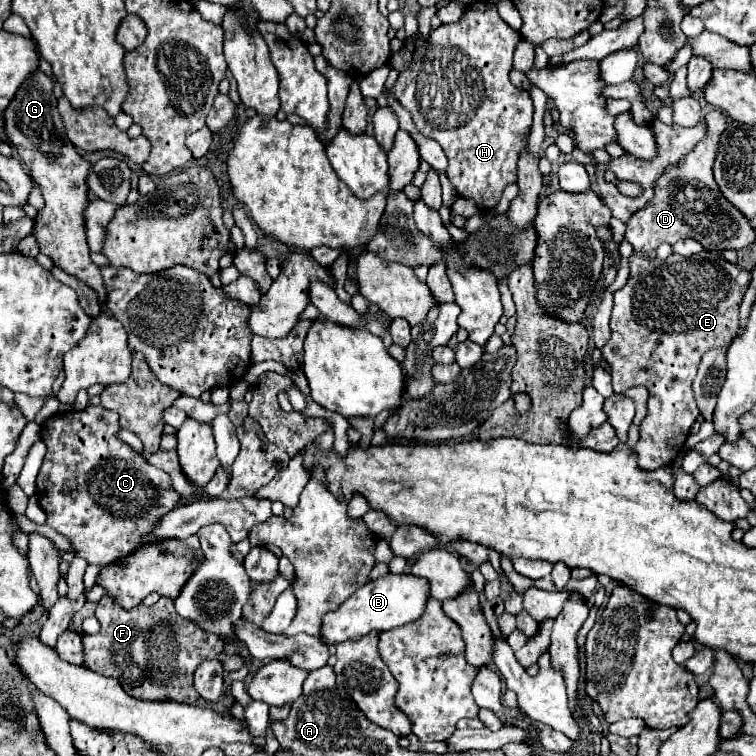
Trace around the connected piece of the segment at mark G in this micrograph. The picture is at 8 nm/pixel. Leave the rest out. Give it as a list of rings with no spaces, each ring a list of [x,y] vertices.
[[[37,70],[15,94],[11,106],[5,110],[5,132],[9,138],[9,144],[17,146],[17,152],[21,156],[21,160],[25,162],[25,166],[29,168],[29,174],[33,176],[33,180],[41,186],[43,198],[45,198],[45,206],[39,210],[37,218],[35,218],[35,226],[33,226],[33,234],[39,242],[41,254],[49,256],[55,266],[63,268],[65,272],[69,272],[71,276],[83,280],[87,286],[91,286],[97,294],[101,304],[105,304],[107,300],[107,288],[103,286],[103,276],[99,274],[99,266],[93,264],[91,260],[91,252],[89,252],[89,244],[87,244],[87,230],[85,230],[85,210],[89,206],[89,186],[87,186],[87,174],[91,174],[91,162],[87,162],[77,148],[67,140],[67,132],[65,126],[61,122],[61,116],[57,112],[57,98],[53,96],[53,80],[43,74],[41,70]]]

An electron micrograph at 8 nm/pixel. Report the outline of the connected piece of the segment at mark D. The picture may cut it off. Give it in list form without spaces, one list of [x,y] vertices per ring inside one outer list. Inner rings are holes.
[[[713,110],[705,116],[705,124],[707,124],[707,138],[699,142],[699,146],[693,152],[689,152],[677,166],[665,170],[663,178],[657,180],[655,198],[649,202],[649,206],[635,212],[627,222],[625,240],[635,248],[635,252],[639,250],[651,252],[657,250],[657,246],[663,242],[675,244],[677,240],[687,236],[703,242],[707,250],[723,250],[723,248],[741,250],[755,240],[755,232],[747,222],[747,218],[723,198],[713,180],[713,160],[717,156],[717,140],[727,126],[725,116]],[[689,218],[699,218],[699,230],[689,222]]]

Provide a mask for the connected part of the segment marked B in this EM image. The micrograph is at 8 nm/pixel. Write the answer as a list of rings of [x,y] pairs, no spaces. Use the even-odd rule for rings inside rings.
[[[387,574],[383,578],[367,582],[353,596],[349,596],[335,612],[323,618],[323,640],[327,644],[339,644],[343,640],[357,640],[371,630],[385,632],[407,622],[421,618],[429,598],[429,582],[415,578],[413,574]]]

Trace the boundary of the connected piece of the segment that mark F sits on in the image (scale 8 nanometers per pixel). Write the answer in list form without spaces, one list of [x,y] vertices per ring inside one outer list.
[[[101,598],[95,616],[101,622],[101,632],[83,636],[85,666],[117,678],[123,690],[133,698],[151,702],[165,702],[171,698],[175,702],[195,704],[199,694],[193,688],[193,672],[203,660],[221,658],[231,660],[233,668],[243,666],[239,656],[223,656],[223,640],[199,630],[193,622],[179,618],[171,598],[159,598],[153,606],[139,604],[131,610],[121,608],[111,598]]]

